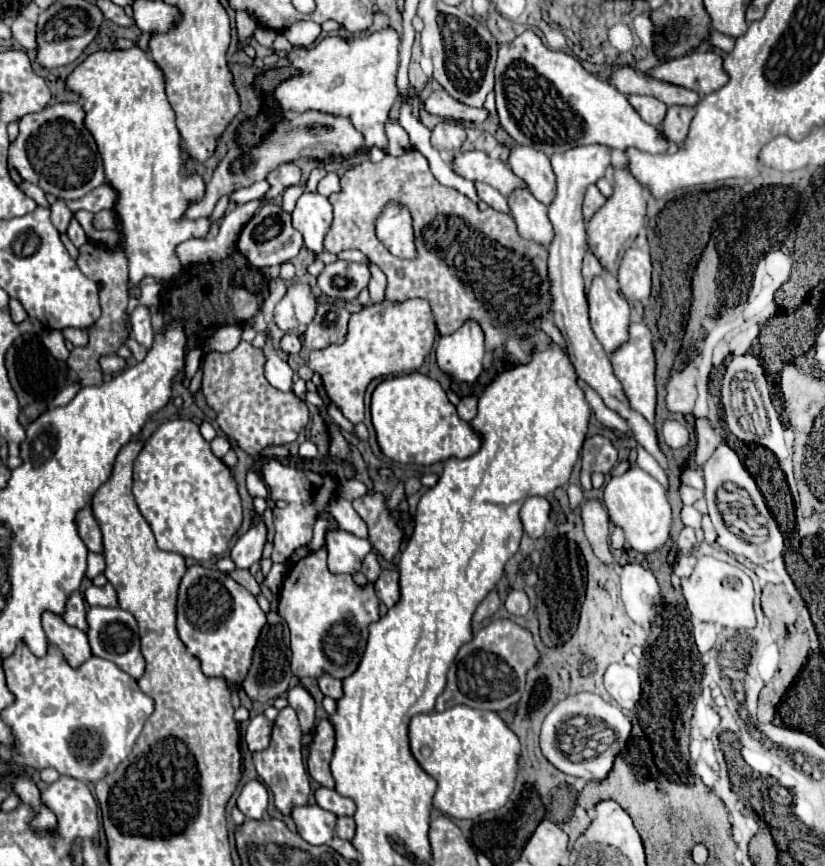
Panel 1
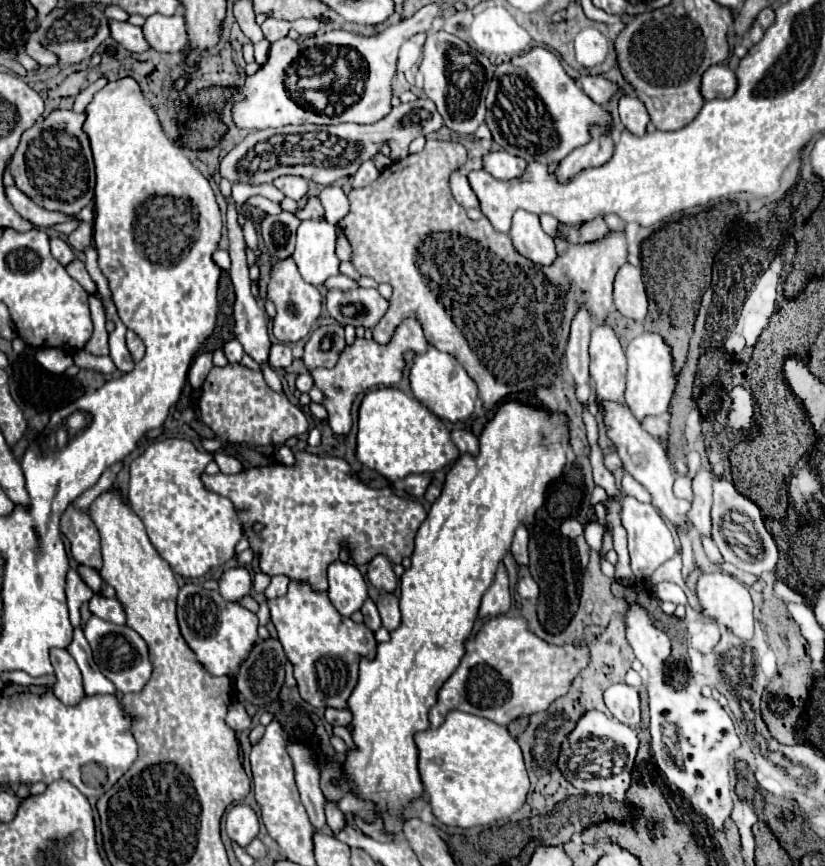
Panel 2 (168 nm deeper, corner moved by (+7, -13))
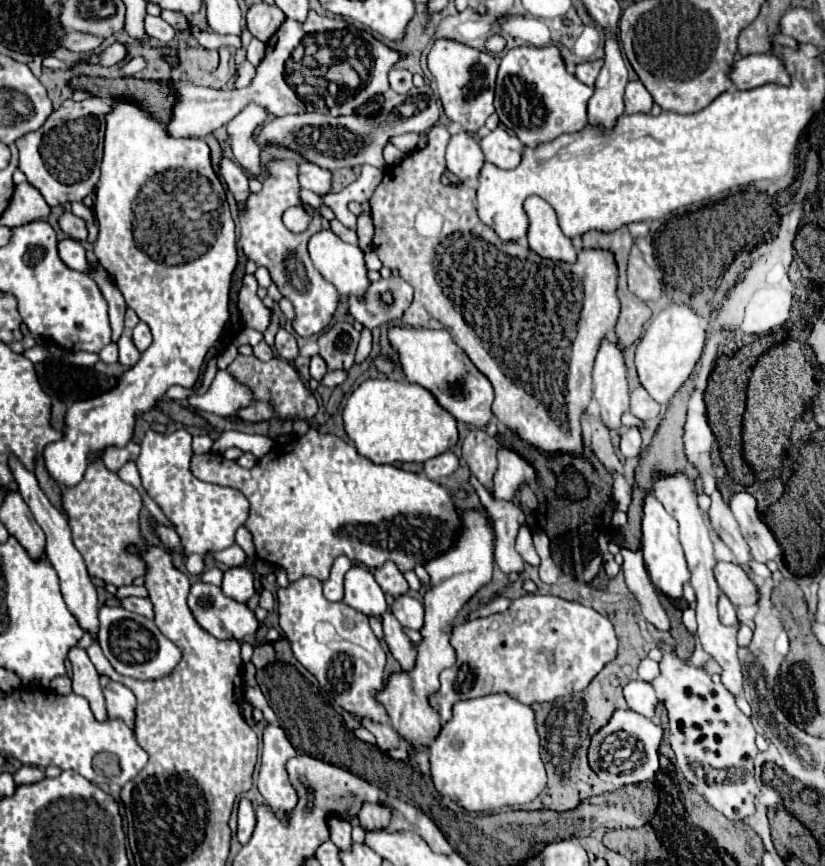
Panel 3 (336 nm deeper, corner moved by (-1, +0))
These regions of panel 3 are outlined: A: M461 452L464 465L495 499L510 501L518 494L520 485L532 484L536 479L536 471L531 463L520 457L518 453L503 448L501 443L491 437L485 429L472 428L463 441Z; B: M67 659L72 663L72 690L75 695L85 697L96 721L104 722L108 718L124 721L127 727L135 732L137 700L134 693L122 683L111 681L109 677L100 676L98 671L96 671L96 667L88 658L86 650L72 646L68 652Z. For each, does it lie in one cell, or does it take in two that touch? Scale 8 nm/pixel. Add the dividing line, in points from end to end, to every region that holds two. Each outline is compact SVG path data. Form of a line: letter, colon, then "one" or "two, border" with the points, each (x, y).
A: two, border (503, 448), (496, 453), (497, 466), (492, 478), (494, 485), (492, 488), (493, 494)
B: two, border (101, 676), (99, 678), (99, 685), (104, 698), (106, 714), (109, 717)

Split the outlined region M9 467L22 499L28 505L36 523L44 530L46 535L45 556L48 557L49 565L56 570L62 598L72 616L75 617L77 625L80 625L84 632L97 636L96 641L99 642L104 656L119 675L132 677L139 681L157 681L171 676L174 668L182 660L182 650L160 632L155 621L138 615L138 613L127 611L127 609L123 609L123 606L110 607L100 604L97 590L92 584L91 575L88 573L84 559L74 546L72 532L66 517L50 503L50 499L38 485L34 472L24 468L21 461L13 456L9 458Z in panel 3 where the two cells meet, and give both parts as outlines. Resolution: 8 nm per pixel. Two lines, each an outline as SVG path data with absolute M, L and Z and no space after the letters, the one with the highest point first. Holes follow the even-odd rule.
M13 456L9 458L9 467L17 487L19 487L19 493L22 499L24 499L24 502L28 505L32 516L36 519L36 523L44 530L46 535L45 556L48 557L49 565L52 565L52 568L56 570L62 598L64 598L68 610L70 610L70 613L72 613L72 616L76 619L77 625L80 625L84 632L97 635L100 628L98 612L101 604L84 559L80 551L74 546L72 532L66 517L50 503L50 499L48 499L46 493L44 493L40 485L38 485L34 472L30 472L28 469L24 468L21 461L18 461L18 459Z
M100 605L98 620L100 628L96 641L99 642L113 670L119 675L132 677L139 681L157 681L171 676L174 668L180 664L183 656L182 650L160 632L155 621L138 615L138 613L127 611L123 609L123 606L103 605Z

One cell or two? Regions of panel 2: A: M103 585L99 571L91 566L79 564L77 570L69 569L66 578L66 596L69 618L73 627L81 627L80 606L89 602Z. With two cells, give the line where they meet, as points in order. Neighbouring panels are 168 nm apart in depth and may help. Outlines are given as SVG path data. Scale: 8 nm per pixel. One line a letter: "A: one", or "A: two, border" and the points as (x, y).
A: two, border (77, 570), (83, 581), (95, 593)

